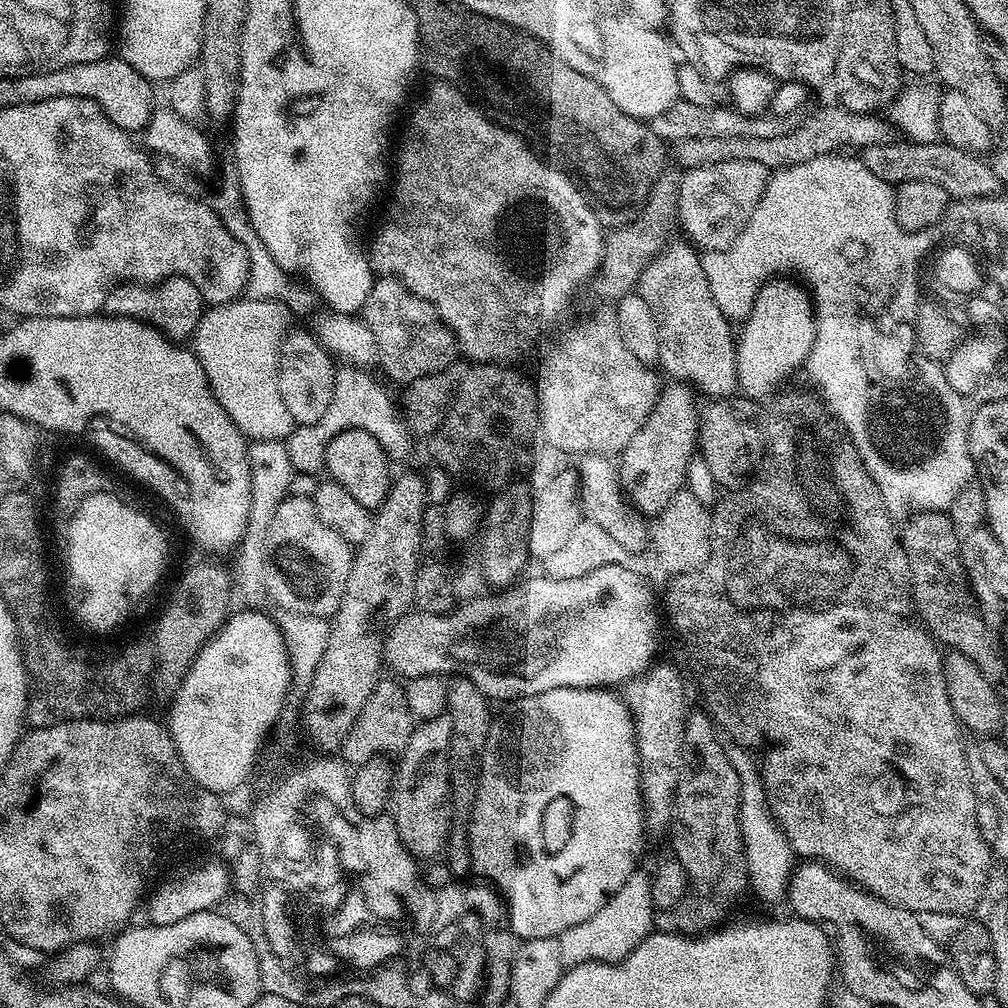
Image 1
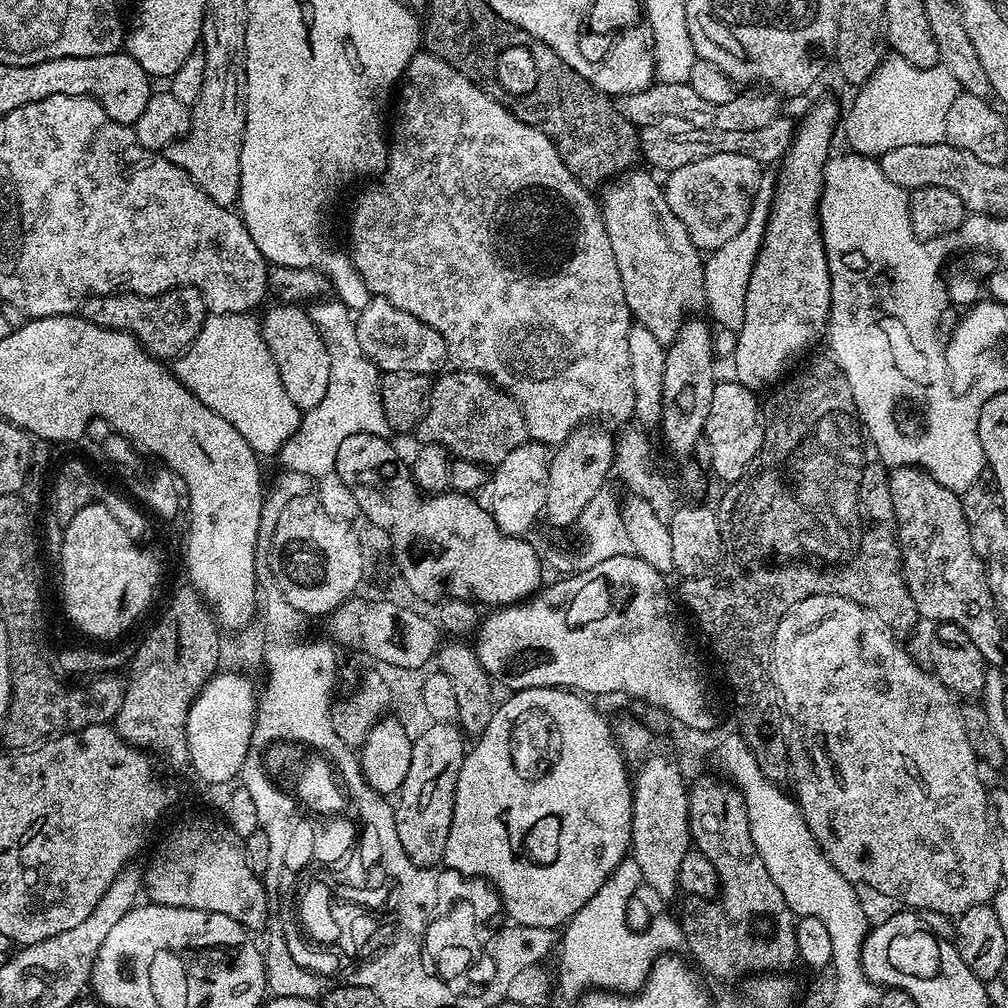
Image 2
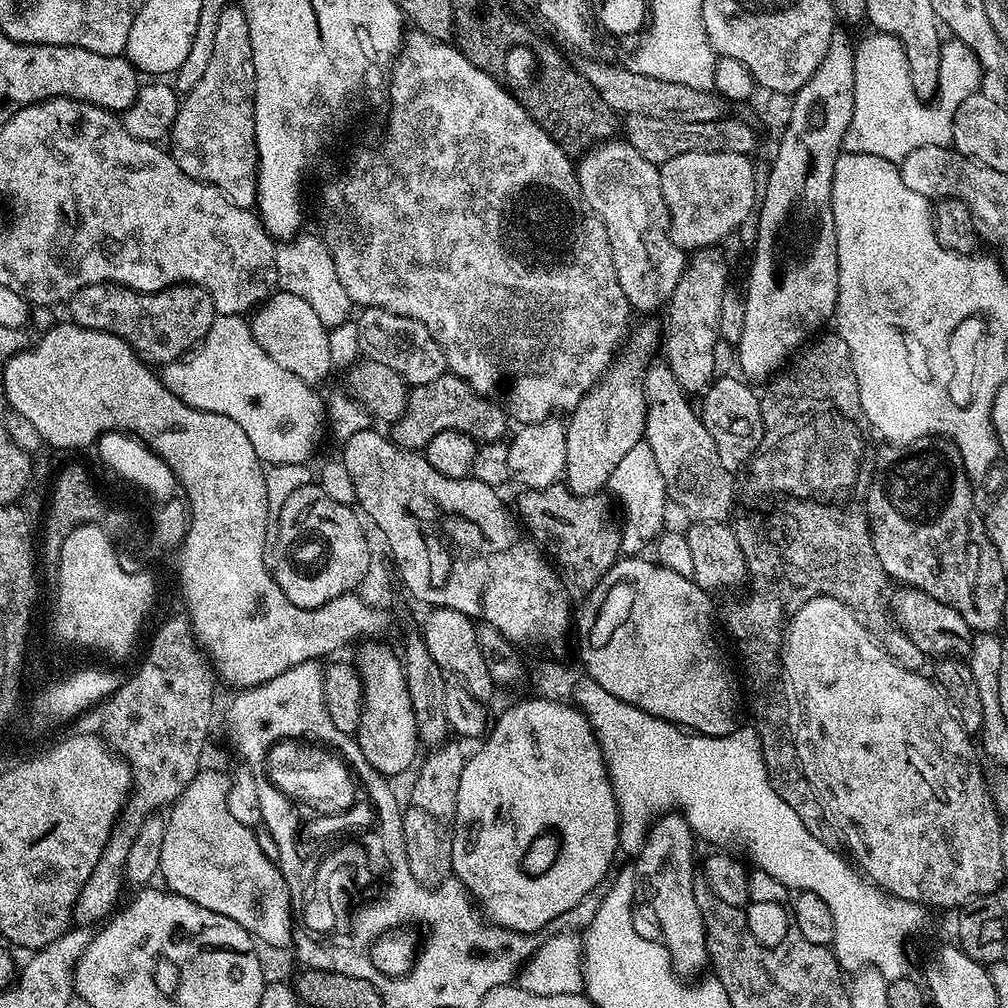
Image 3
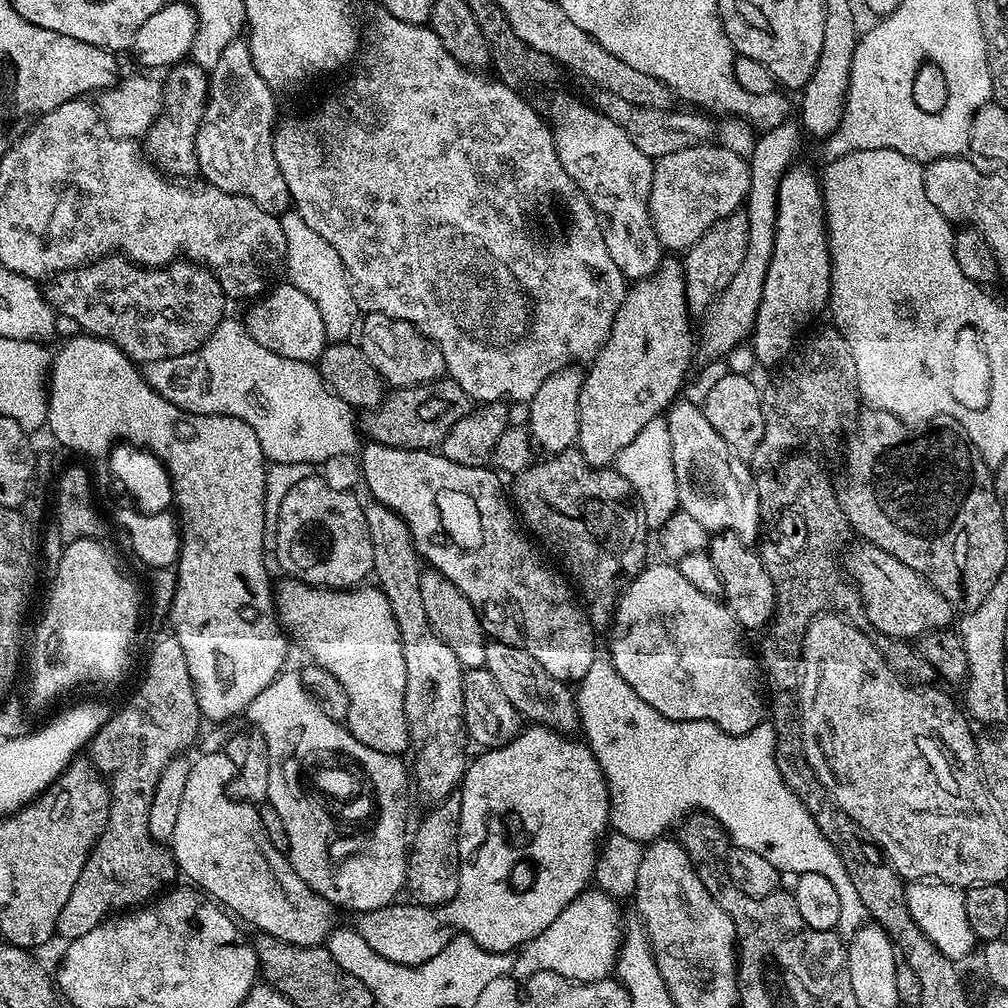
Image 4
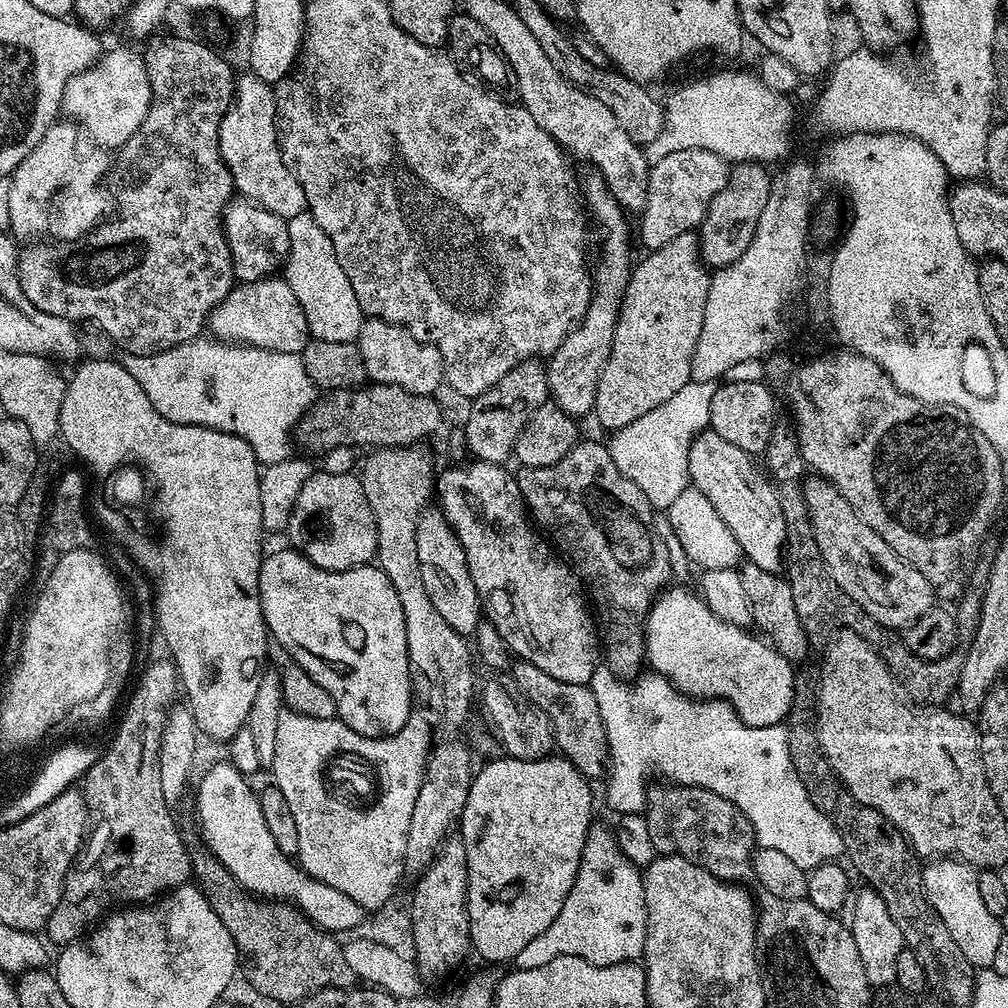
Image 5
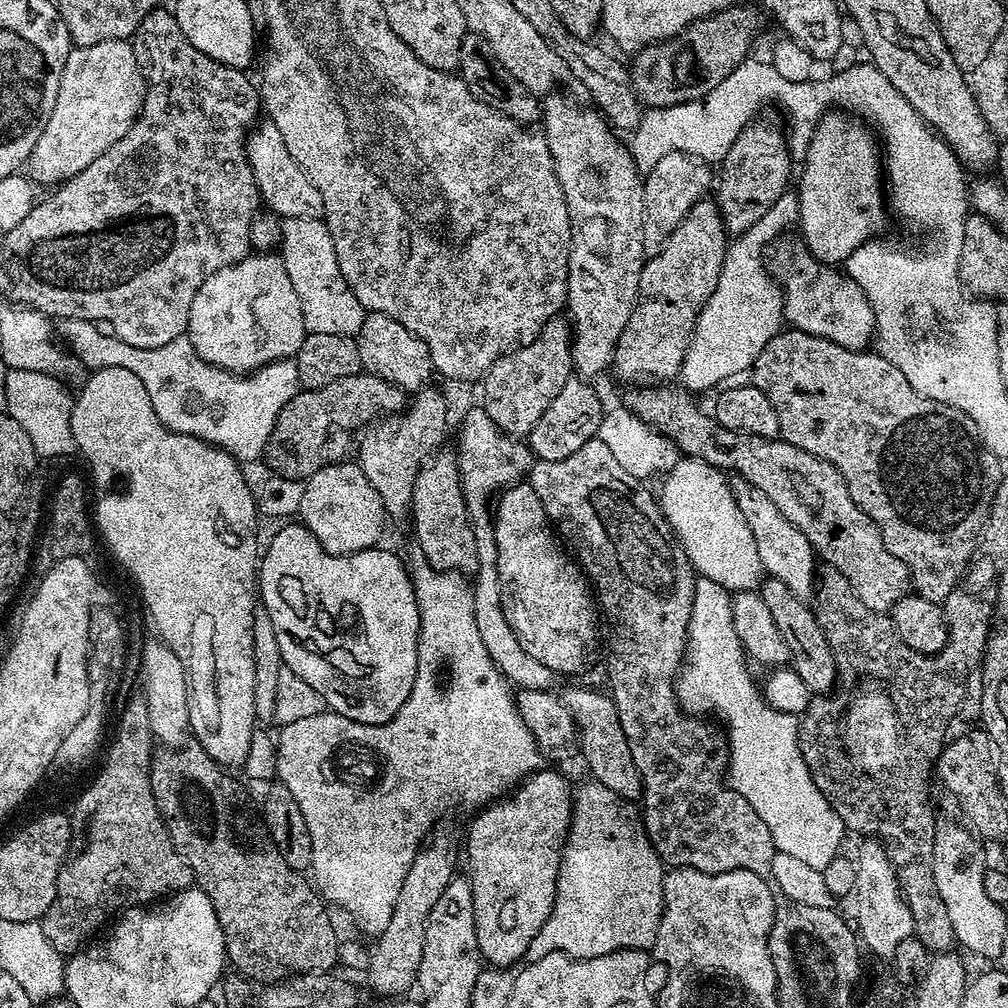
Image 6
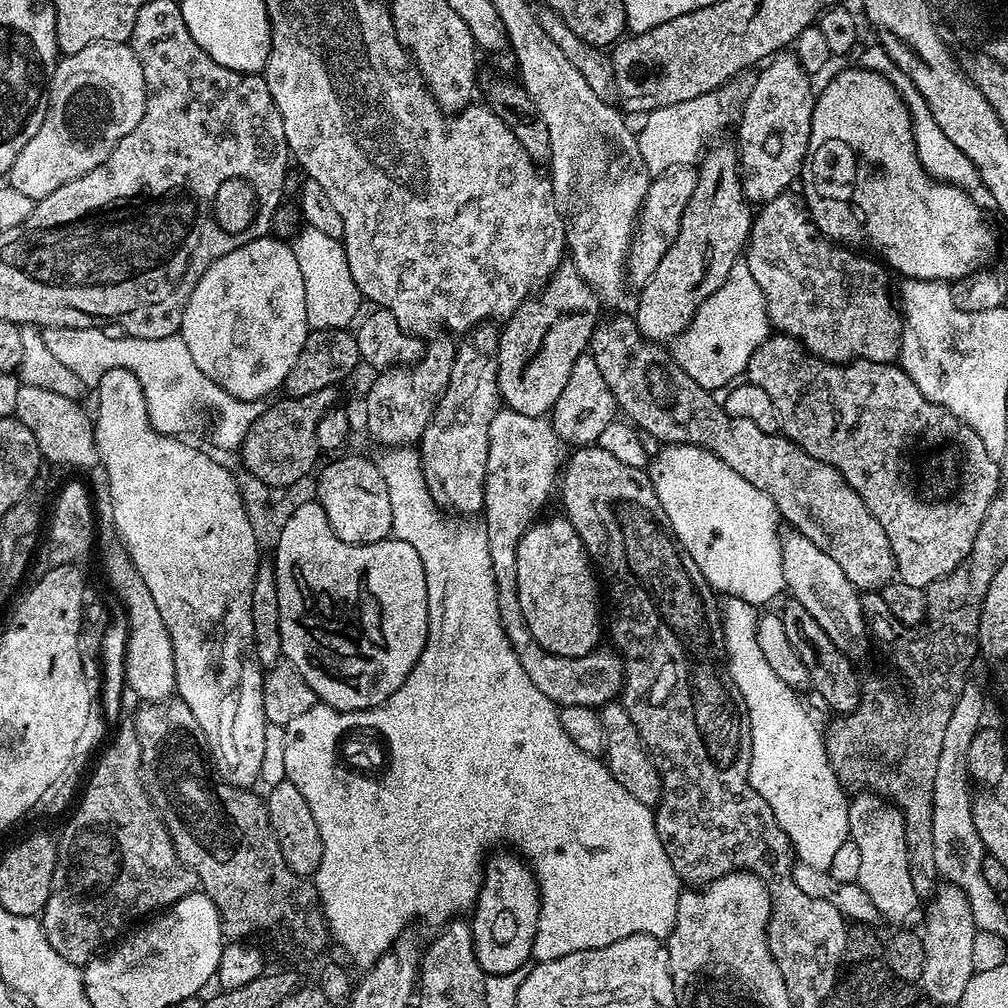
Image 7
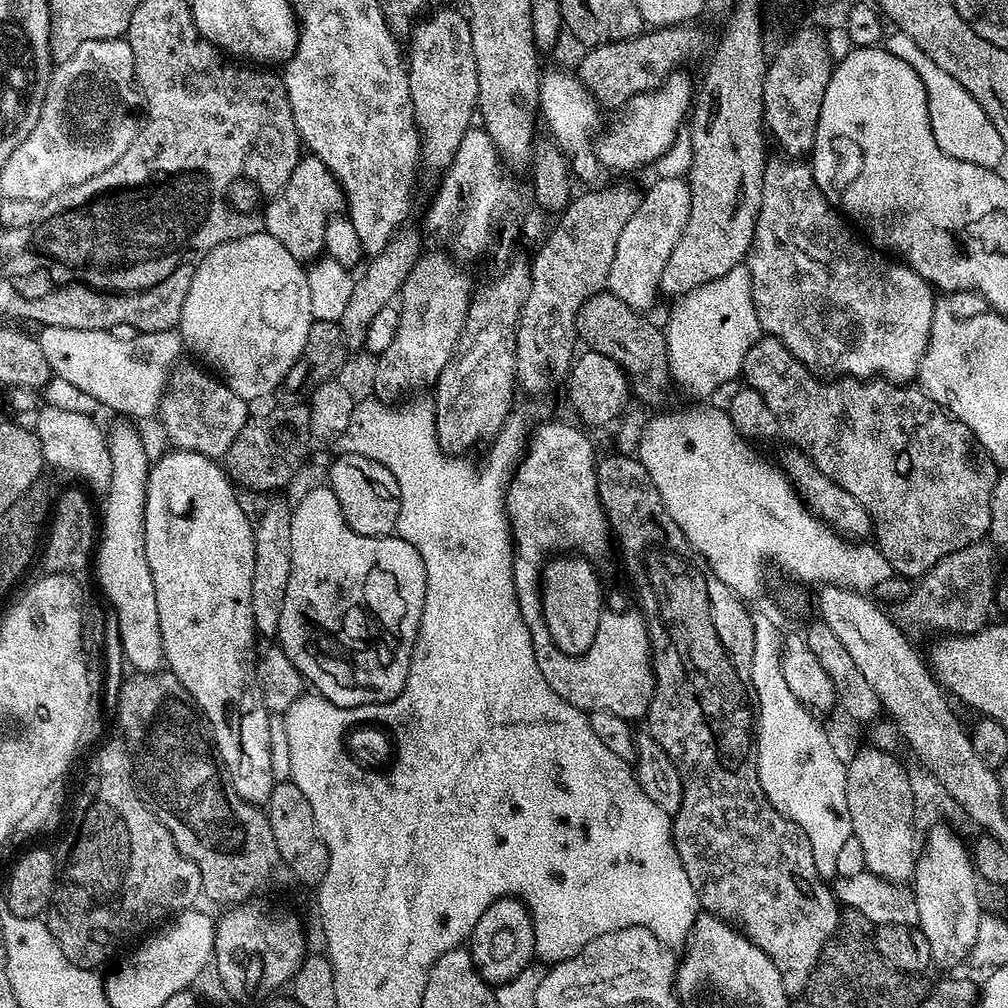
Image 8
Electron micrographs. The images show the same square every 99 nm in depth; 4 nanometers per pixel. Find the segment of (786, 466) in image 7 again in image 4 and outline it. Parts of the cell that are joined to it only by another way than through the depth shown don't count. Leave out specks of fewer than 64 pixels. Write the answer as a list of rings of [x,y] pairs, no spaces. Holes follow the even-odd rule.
[[[867,542],[854,544],[843,557],[843,571],[855,585],[859,592],[859,603],[868,615],[869,622],[880,631],[881,637],[919,638],[926,632],[938,632],[953,623],[952,604],[946,602],[942,594],[938,594],[938,590],[926,577],[910,570],[906,562],[898,562],[894,554],[886,554],[886,550],[878,546]]]

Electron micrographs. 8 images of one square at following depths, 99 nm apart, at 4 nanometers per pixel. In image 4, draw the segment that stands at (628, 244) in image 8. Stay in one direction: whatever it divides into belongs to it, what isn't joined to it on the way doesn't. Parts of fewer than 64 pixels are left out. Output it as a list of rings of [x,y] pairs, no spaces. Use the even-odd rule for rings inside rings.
[[[719,143],[699,144],[674,154],[655,157],[652,165],[650,214],[660,239],[661,249],[687,250],[722,218],[741,211],[750,190],[749,161],[732,148],[719,148]]]

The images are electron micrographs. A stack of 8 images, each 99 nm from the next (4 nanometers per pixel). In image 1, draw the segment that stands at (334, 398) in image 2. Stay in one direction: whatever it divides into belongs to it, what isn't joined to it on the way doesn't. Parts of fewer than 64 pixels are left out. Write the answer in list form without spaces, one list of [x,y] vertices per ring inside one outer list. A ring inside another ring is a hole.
[[[226,158],[221,166],[220,188],[217,190],[214,198],[211,197],[210,203],[212,209],[218,214],[219,220],[234,238],[244,244],[247,250],[250,270],[248,271],[248,287],[246,289],[247,297],[251,300],[278,301],[287,306],[291,315],[302,316],[310,313],[318,305],[318,297],[315,292],[302,280],[292,276],[291,273],[282,270],[275,262],[274,256],[270,250],[266,249],[266,244],[254,230],[253,224],[249,220],[248,208],[245,206],[244,196],[241,193],[241,179],[238,176],[236,161]],[[351,366],[337,369],[334,393],[326,414],[321,416],[318,422],[293,427],[291,435],[284,442],[295,473],[317,475],[324,468],[326,446],[346,430],[366,430],[378,439],[378,444],[391,461],[396,462],[409,452],[413,437],[403,415],[397,405],[395,408],[387,392],[370,375],[372,374],[365,369]]]

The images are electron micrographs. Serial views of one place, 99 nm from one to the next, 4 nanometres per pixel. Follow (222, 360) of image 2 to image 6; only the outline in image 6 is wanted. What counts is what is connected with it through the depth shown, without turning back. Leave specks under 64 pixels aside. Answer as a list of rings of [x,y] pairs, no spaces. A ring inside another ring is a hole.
[[[78,318],[56,320],[54,332],[63,347],[73,352],[89,370],[122,366],[122,370],[135,374],[142,386],[146,386],[146,394],[150,394],[154,414],[170,430],[224,448],[244,466],[263,457],[282,406],[301,391],[295,359],[275,360],[257,372],[237,374],[198,358],[187,335],[166,342],[166,346],[139,348],[122,342],[91,320]]]

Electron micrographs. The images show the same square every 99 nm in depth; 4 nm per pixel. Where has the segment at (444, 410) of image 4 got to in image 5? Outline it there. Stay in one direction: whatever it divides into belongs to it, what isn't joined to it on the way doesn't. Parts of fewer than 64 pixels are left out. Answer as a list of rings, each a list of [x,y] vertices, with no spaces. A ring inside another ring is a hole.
[[[373,384],[359,388],[338,388],[317,399],[296,425],[294,440],[308,452],[323,454],[334,446],[348,445],[353,450],[368,448],[407,448],[424,442],[440,428],[444,412],[436,396],[410,394],[398,386]]]

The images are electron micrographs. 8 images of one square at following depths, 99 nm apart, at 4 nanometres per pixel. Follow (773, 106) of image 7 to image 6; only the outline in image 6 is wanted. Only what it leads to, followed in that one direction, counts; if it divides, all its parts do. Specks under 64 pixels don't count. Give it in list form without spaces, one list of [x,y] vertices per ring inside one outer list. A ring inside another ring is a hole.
[[[753,122],[747,124],[734,138],[734,146],[726,154],[726,158],[718,168],[718,187],[714,199],[720,208],[720,216],[724,219],[724,229],[733,237],[741,236],[784,192],[789,191],[788,179],[793,179],[793,153],[789,151],[788,142],[783,131],[780,132],[772,124]]]

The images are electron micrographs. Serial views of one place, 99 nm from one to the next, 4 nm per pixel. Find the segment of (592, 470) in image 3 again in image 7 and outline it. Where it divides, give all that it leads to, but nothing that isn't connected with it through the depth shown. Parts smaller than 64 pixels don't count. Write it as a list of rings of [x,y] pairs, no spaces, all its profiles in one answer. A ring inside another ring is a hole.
[[[709,147],[696,168],[694,194],[690,194],[690,202],[686,202],[684,207],[678,234],[670,250],[662,254],[662,262],[658,262],[658,270],[654,270],[652,279],[644,283],[637,295],[640,297],[636,300],[634,319],[645,340],[671,342],[686,330],[698,306],[702,306],[702,302],[706,302],[706,298],[710,298],[710,294],[714,294],[714,290],[718,290],[722,282],[726,282],[730,266],[734,266],[734,262],[741,259],[748,242],[748,234],[752,231],[753,219],[753,209],[745,200],[740,185],[740,161],[735,147]]]

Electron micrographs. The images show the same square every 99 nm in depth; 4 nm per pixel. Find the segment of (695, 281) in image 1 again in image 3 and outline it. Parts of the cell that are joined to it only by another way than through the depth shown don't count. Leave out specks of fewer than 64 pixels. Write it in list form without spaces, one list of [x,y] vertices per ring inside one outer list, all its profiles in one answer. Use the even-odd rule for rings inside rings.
[[[613,138],[591,148],[575,165],[580,195],[596,211],[607,234],[614,270],[628,304],[637,313],[663,309],[686,267],[686,253],[668,233],[668,207],[662,198],[660,169],[623,138]]]

